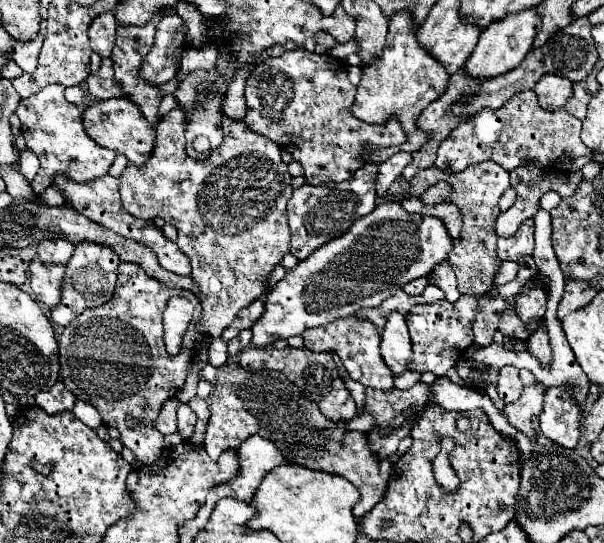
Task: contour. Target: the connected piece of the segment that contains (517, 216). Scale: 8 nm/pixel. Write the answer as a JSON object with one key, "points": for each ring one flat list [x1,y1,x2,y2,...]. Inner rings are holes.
{"points":[[531,162,523,164,523,166,511,170,509,174,511,174,511,186,517,192,517,200,515,200,515,204,505,214,499,214,499,218,495,222,495,232,501,238,511,238,517,232,517,228,519,228,519,224,523,220,533,218,537,214,537,210,539,210,539,198,545,192,553,190,553,192,557,192,563,198,565,196,573,196,573,192,577,192,579,182,581,182,581,170,577,170,577,172,561,172,557,168,539,168,535,162,533,164]]}

